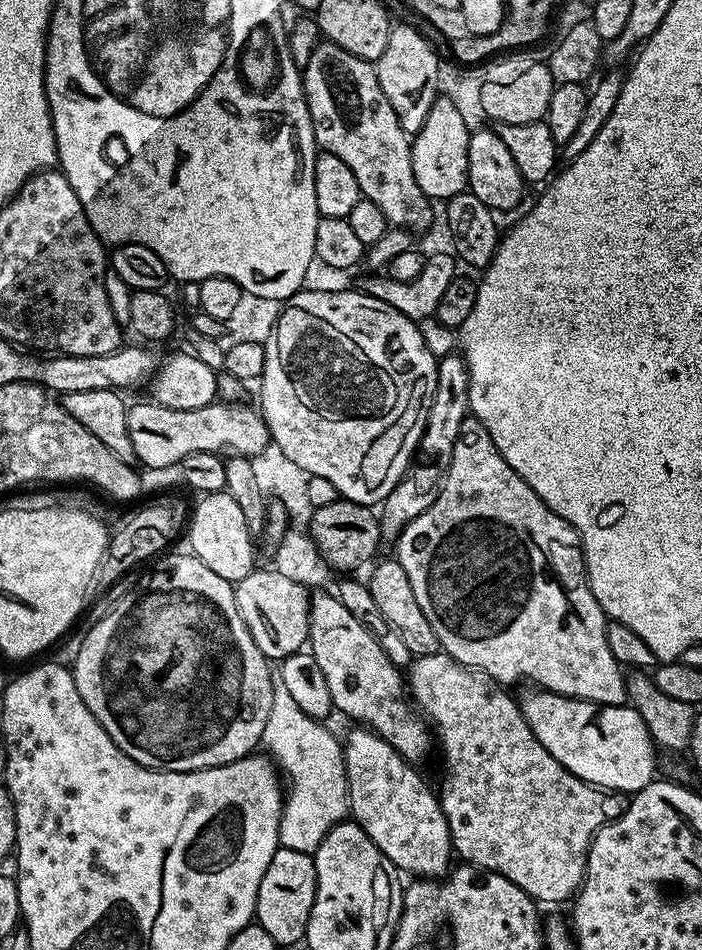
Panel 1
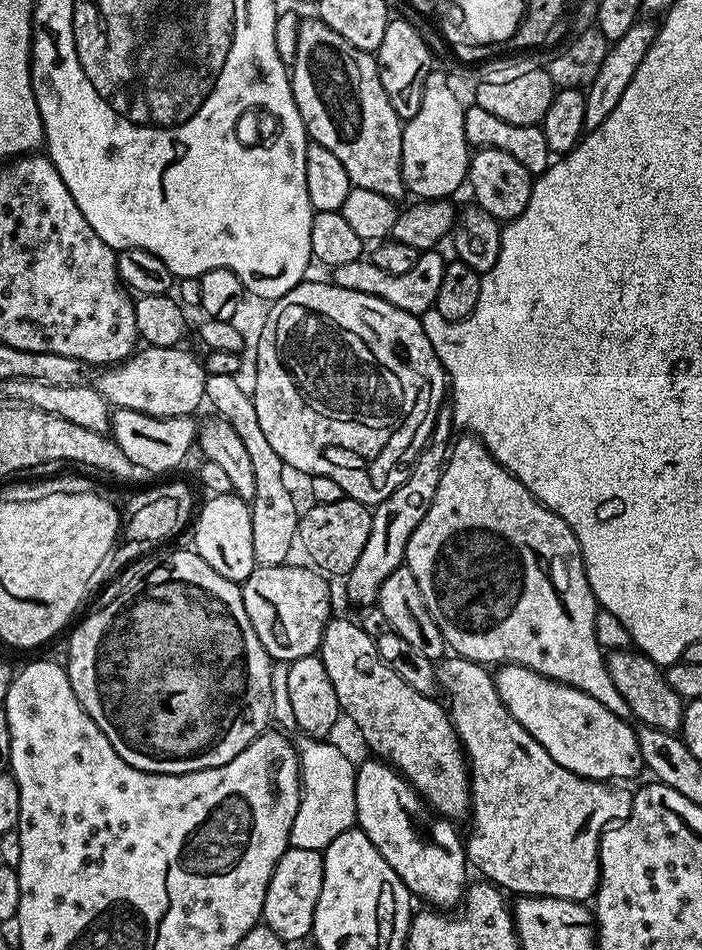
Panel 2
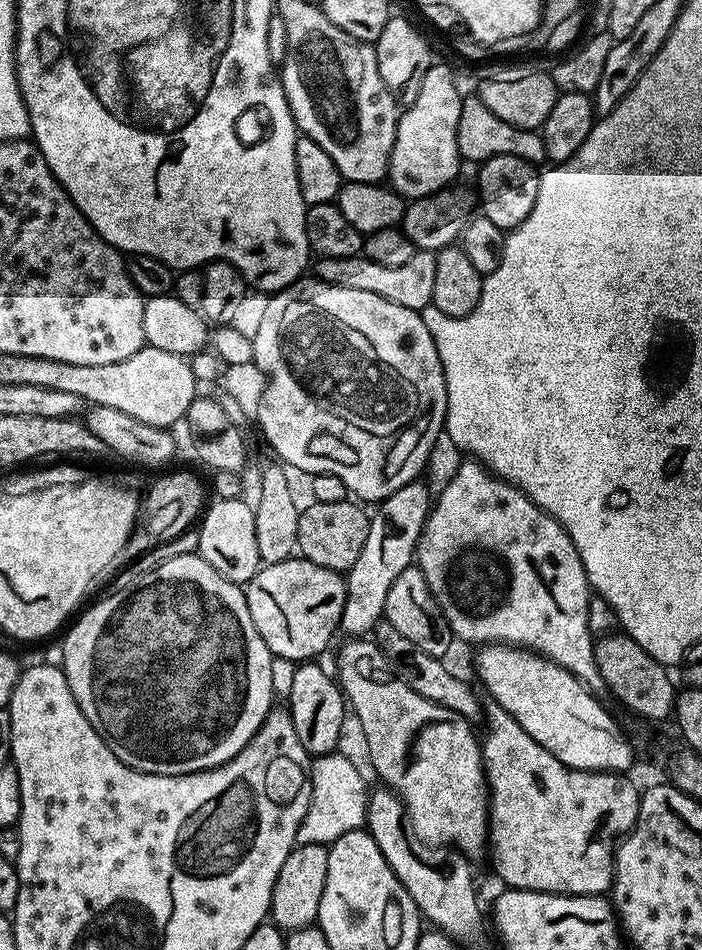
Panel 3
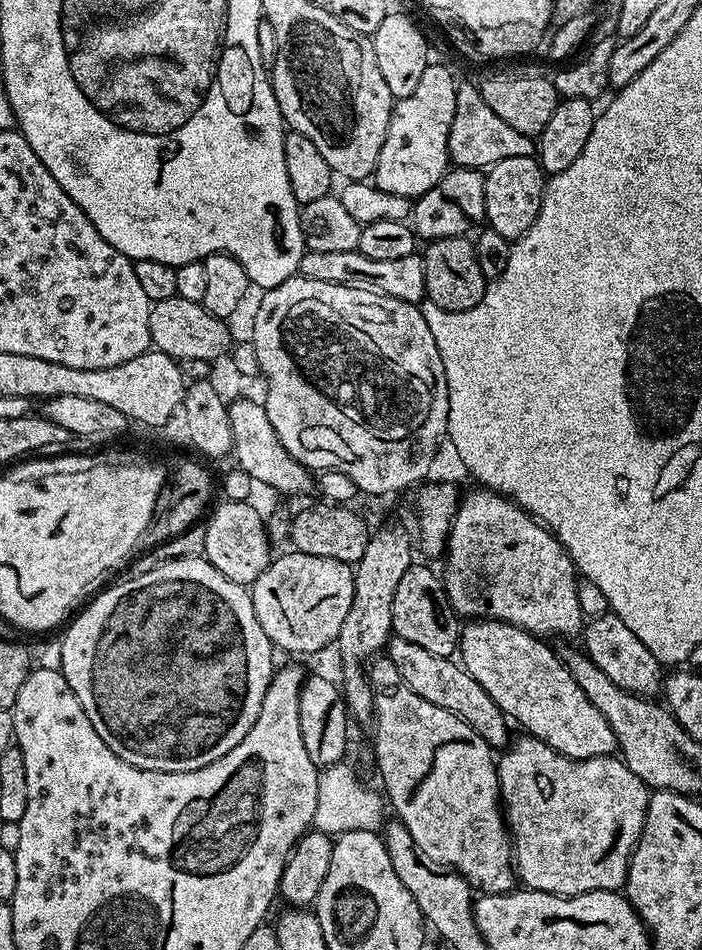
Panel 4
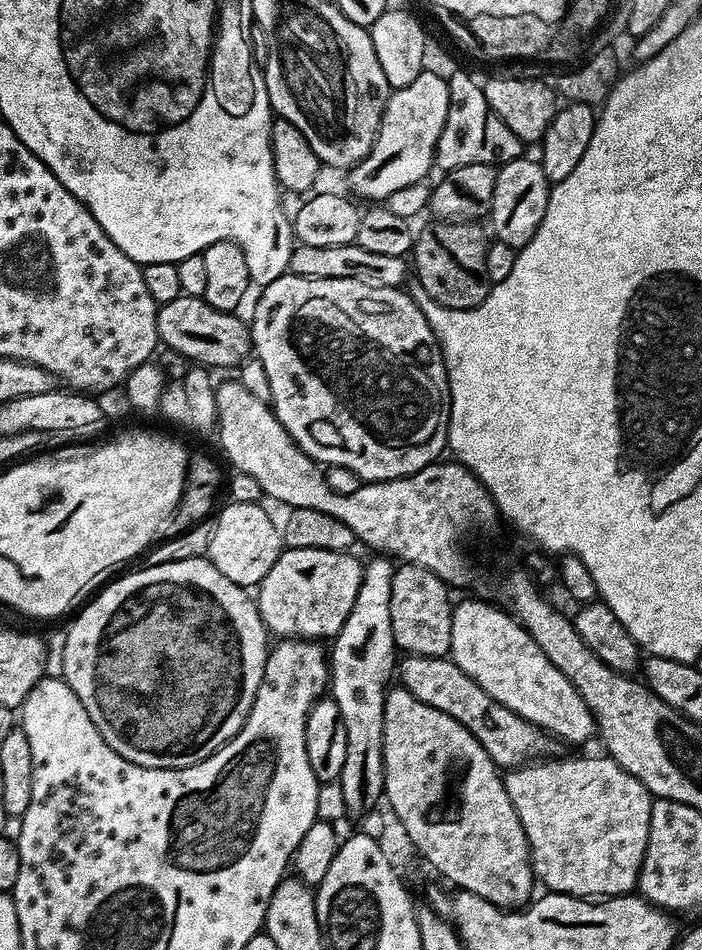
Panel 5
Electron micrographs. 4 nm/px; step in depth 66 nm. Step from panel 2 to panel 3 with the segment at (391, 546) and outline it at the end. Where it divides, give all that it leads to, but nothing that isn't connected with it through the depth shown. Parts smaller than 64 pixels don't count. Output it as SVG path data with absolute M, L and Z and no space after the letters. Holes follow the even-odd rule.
M417 478L402 486L402 490L379 501L377 508L380 509L371 513L366 546L362 546L362 554L358 554L354 566L350 566L346 573L348 593L342 610L340 628L348 631L349 637L364 638L375 629L384 619L386 594L390 594L390 586L394 586L402 570L413 567L420 535L434 504L433 493L428 493L428 488L422 481L423 479Z

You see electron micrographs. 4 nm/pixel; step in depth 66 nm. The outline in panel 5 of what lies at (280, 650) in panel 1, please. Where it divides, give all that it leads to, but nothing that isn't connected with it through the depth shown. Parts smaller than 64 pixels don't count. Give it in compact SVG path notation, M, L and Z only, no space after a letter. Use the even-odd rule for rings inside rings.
M289 548L281 551L278 562L270 566L270 574L258 586L260 593L255 593L256 609L264 620L264 627L269 633L280 638L303 638L319 641L320 636L334 638L346 622L346 614L358 598L358 586L362 586L364 564L351 551L335 552L334 550L314 550L313 548Z

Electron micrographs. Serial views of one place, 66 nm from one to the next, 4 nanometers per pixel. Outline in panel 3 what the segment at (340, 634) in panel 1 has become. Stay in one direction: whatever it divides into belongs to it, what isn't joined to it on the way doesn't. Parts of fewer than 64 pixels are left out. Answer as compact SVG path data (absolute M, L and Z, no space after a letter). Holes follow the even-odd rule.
M348 638L345 644L340 648L340 676L338 672L338 683L343 691L344 699L347 707L356 715L356 720L360 723L360 732L364 735L364 744L368 747L368 760L372 763L374 771L380 775L379 783L387 786L400 797L404 804L404 811L408 817L409 825L419 840L425 844L434 844L437 846L451 846L458 852L464 853L469 858L475 858L480 851L489 847L488 838L488 780L484 776L484 754L482 744L479 739L472 737L473 725L464 717L459 716L457 712L452 712L449 708L438 706L434 702L430 702L430 698L422 698L422 694L418 694L418 690L410 690L410 686L406 686L406 682L402 682L387 667L375 664L371 660L372 655L377 655L378 649L371 639L368 638Z

